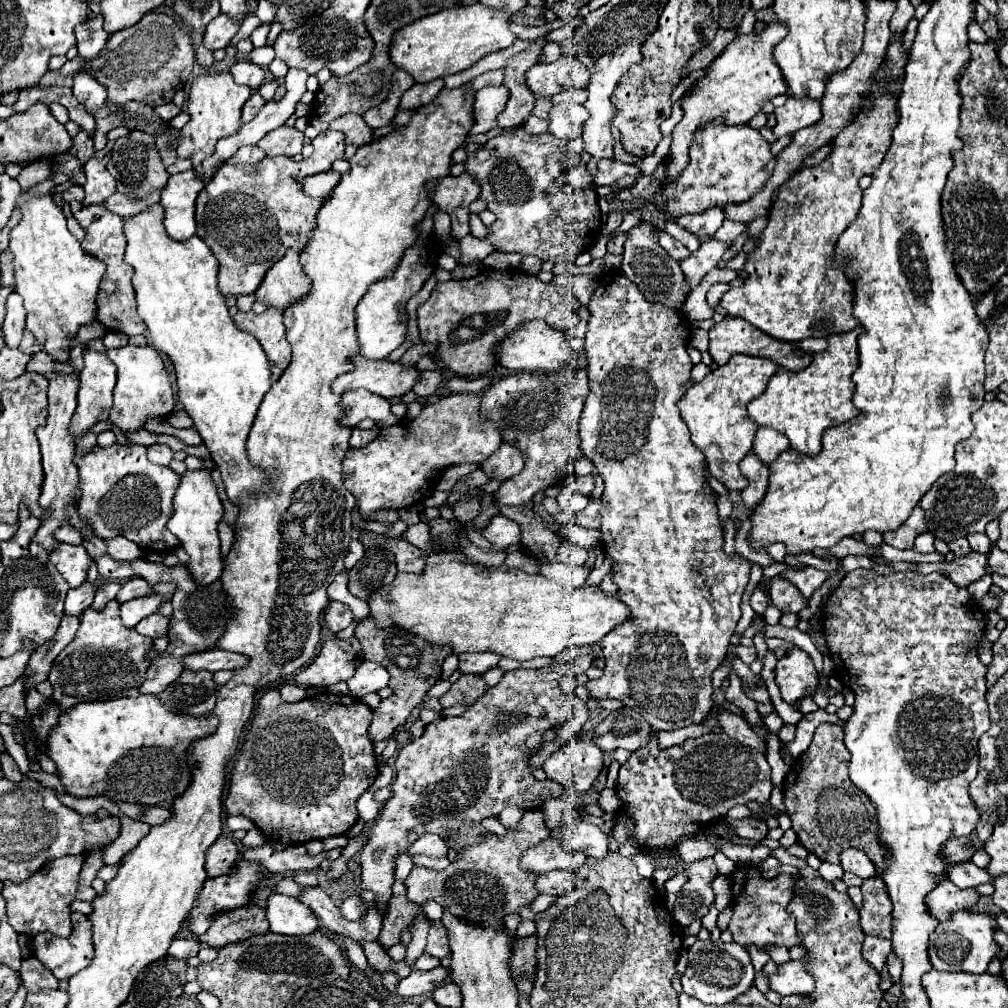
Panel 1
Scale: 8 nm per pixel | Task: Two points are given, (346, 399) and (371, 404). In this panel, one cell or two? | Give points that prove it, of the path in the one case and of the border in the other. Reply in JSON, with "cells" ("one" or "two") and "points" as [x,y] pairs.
{"cells":"one","points":[[359,400]]}

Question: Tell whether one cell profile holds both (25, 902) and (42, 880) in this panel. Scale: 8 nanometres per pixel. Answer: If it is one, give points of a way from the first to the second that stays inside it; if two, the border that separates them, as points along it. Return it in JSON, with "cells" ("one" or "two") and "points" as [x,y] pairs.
{"cells":"one","points":[[32,892]]}

